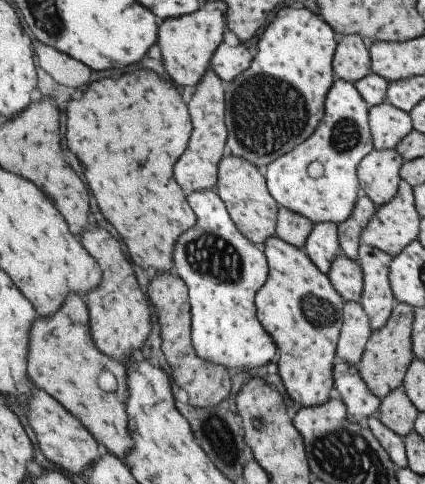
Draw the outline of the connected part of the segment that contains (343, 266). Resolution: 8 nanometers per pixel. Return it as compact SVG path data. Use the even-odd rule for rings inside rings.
M343 252L333 260L327 274L345 302L360 301L364 281L362 267L357 259L354 260Z

